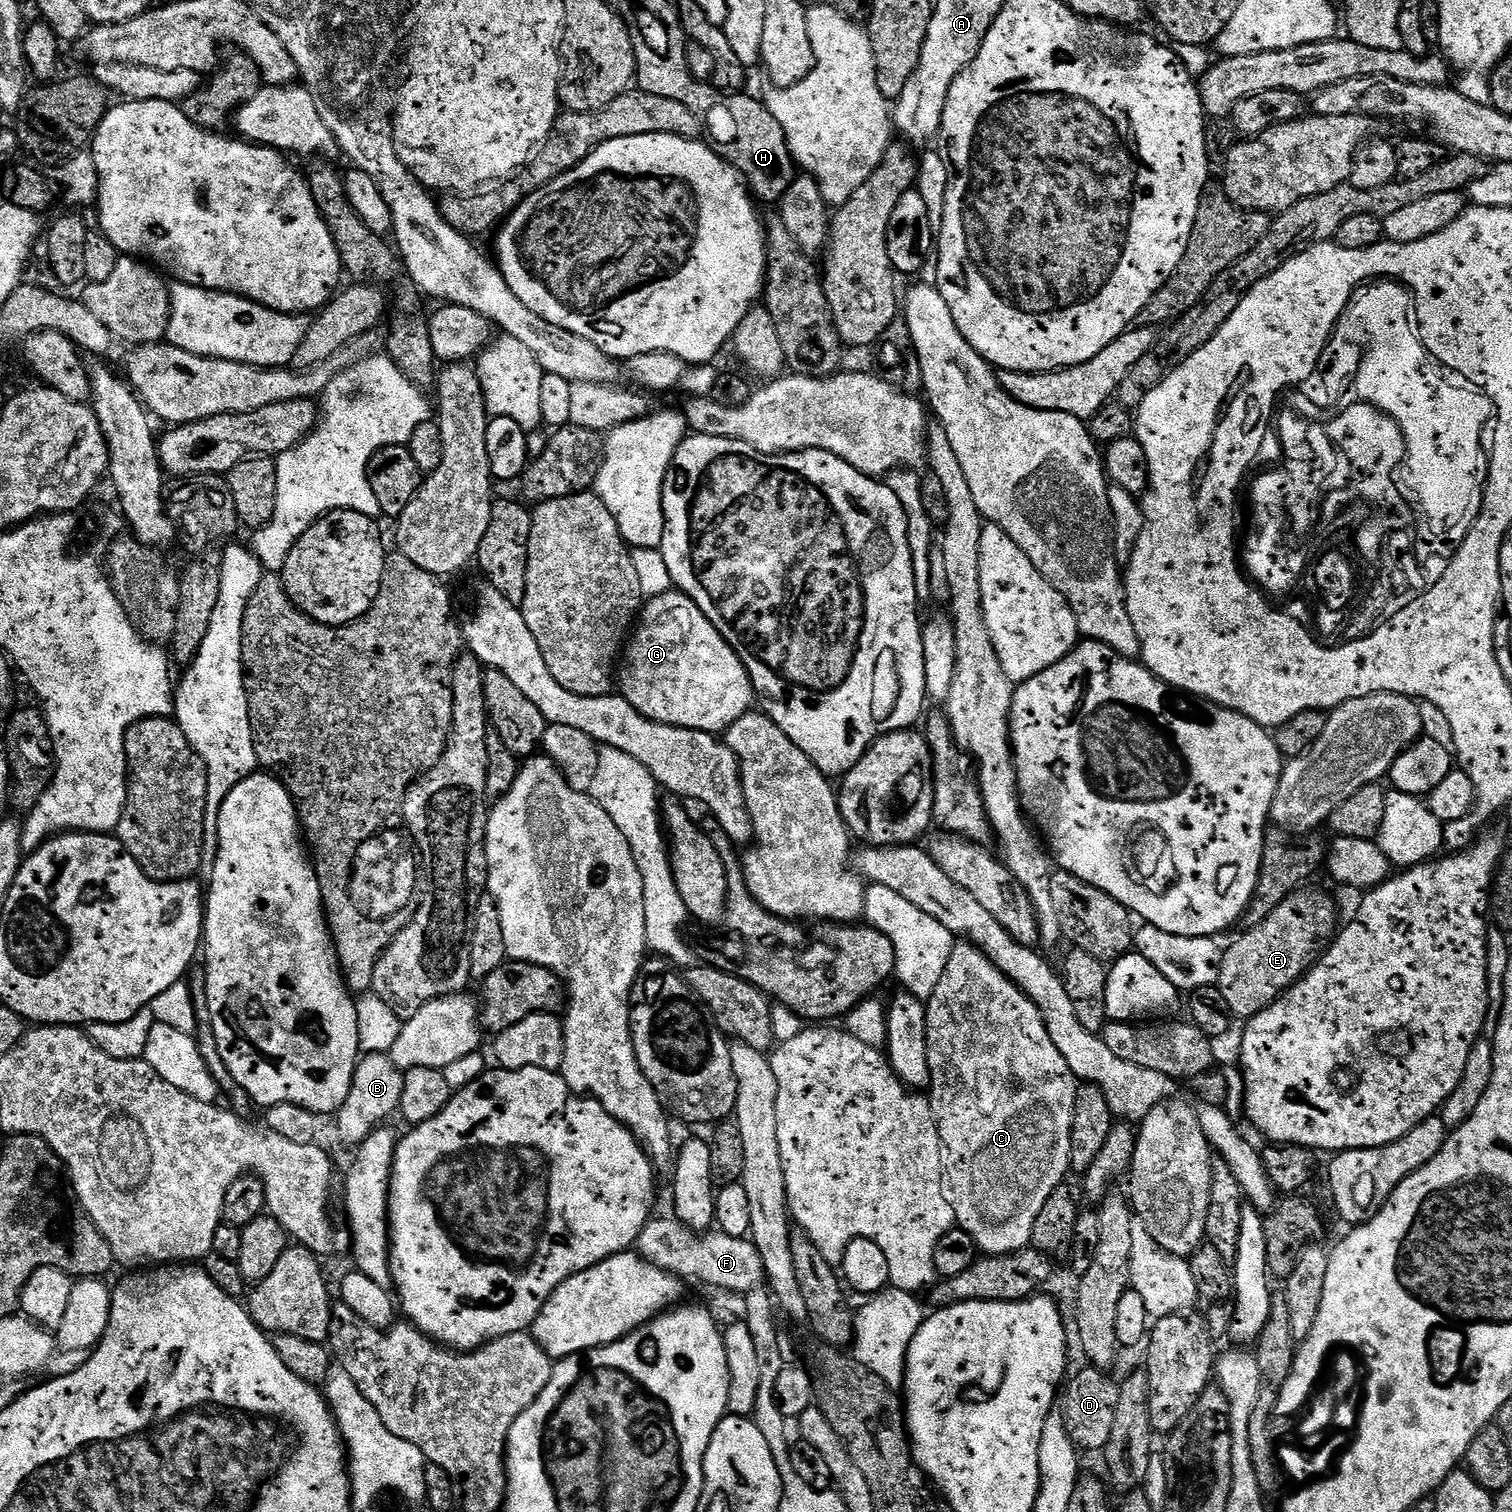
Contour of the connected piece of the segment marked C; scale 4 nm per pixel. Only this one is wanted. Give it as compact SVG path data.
M967 942L954 944L946 968L942 971L942 978L926 1001L926 1050L930 1066L930 1091L927 1098L932 1105L932 1121L936 1123L940 1139L944 1186L956 1215L955 1227L970 1234L977 1249L985 1256L1005 1256L1011 1252L1020 1252L1032 1243L1032 1227L1038 1214L1042 1212L1042 1206L1046 1204L1046 1198L1050 1198L1050 1194L1065 1183L1064 1175L1069 1175L1070 1172L1070 1130L1078 1087L1076 1076L1070 1066L1066 1066L1066 1058L1058 1054L1058 1046L1054 1046L1042 1014L1034 1006L1032 999L1014 981L1008 980L979 948Z

